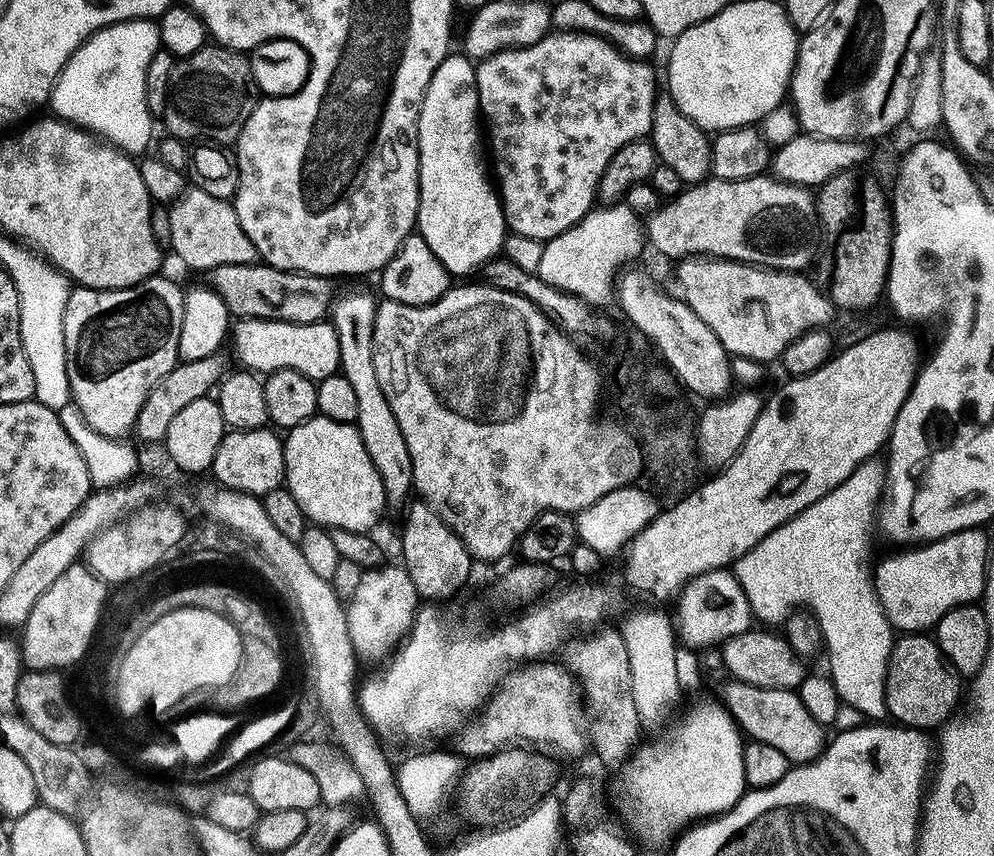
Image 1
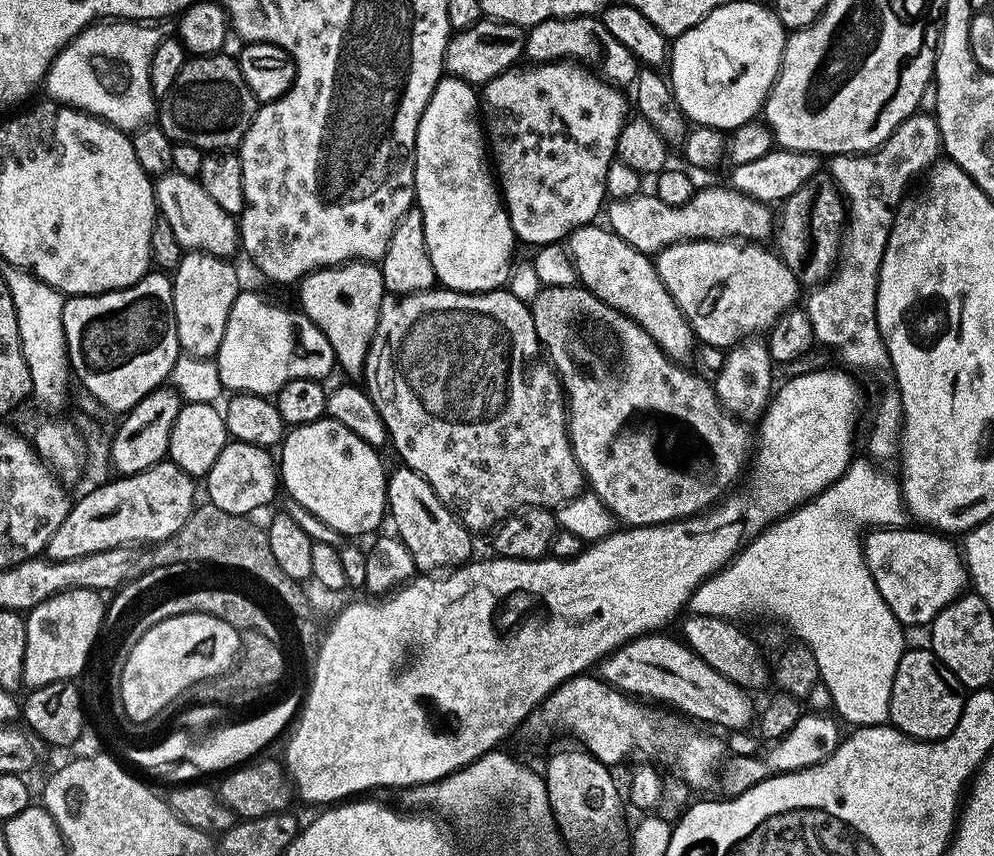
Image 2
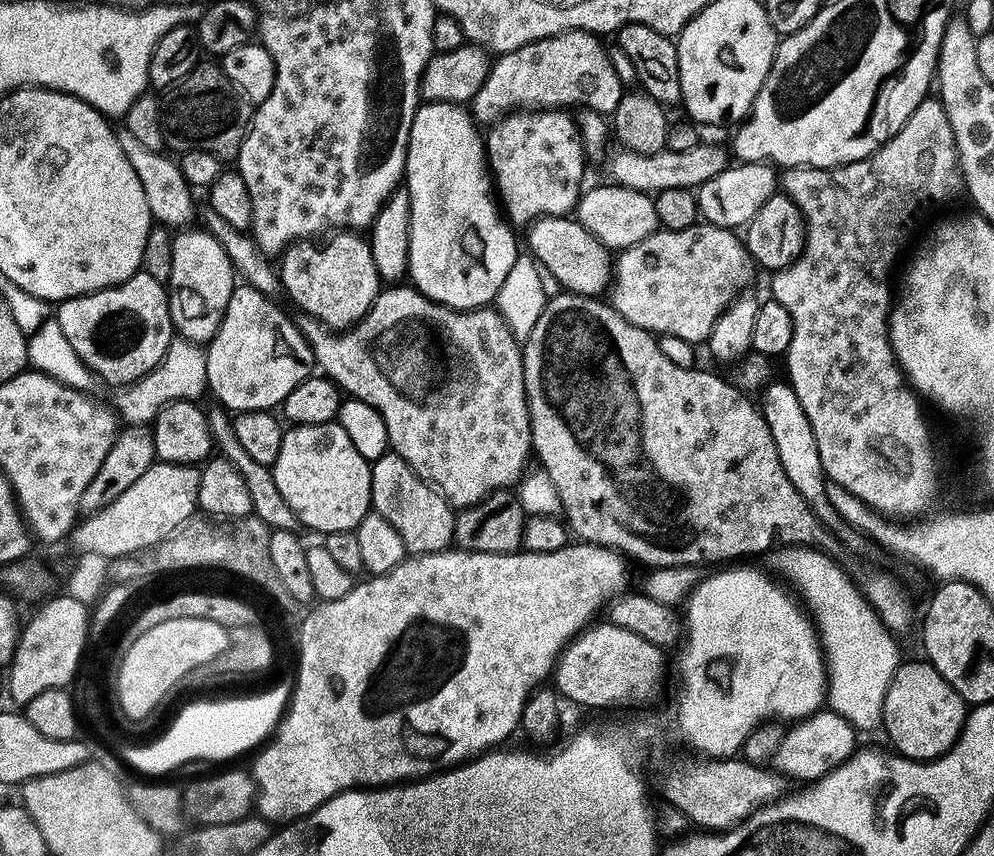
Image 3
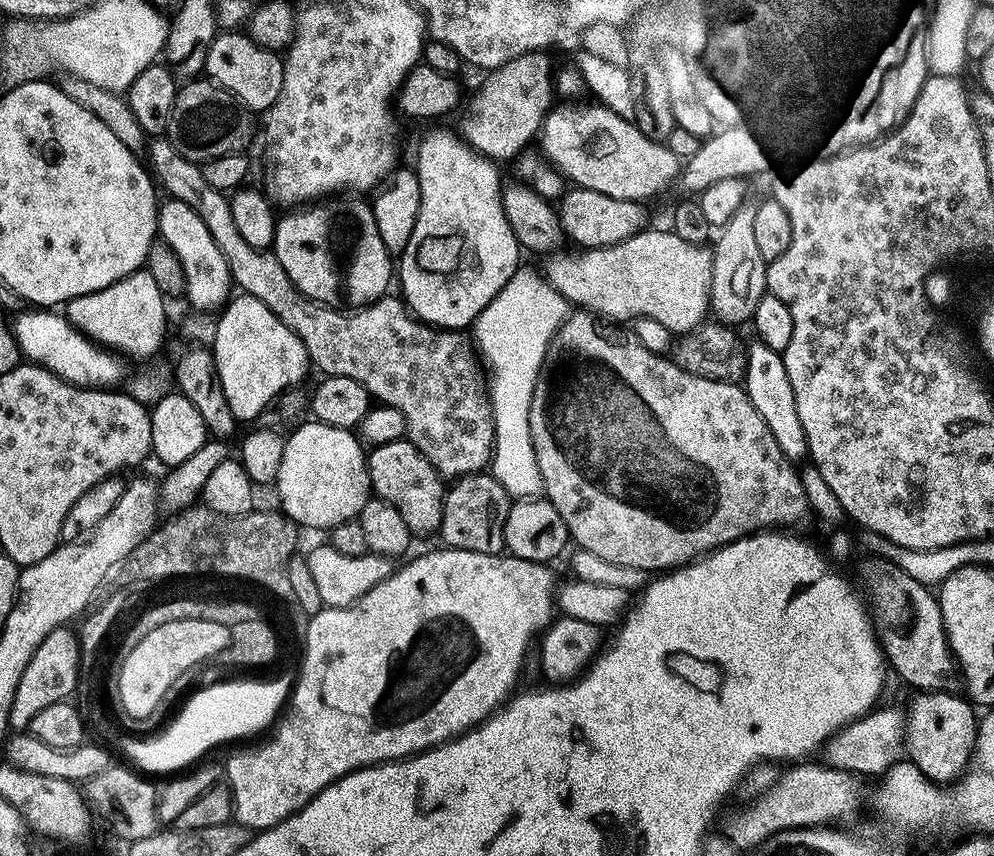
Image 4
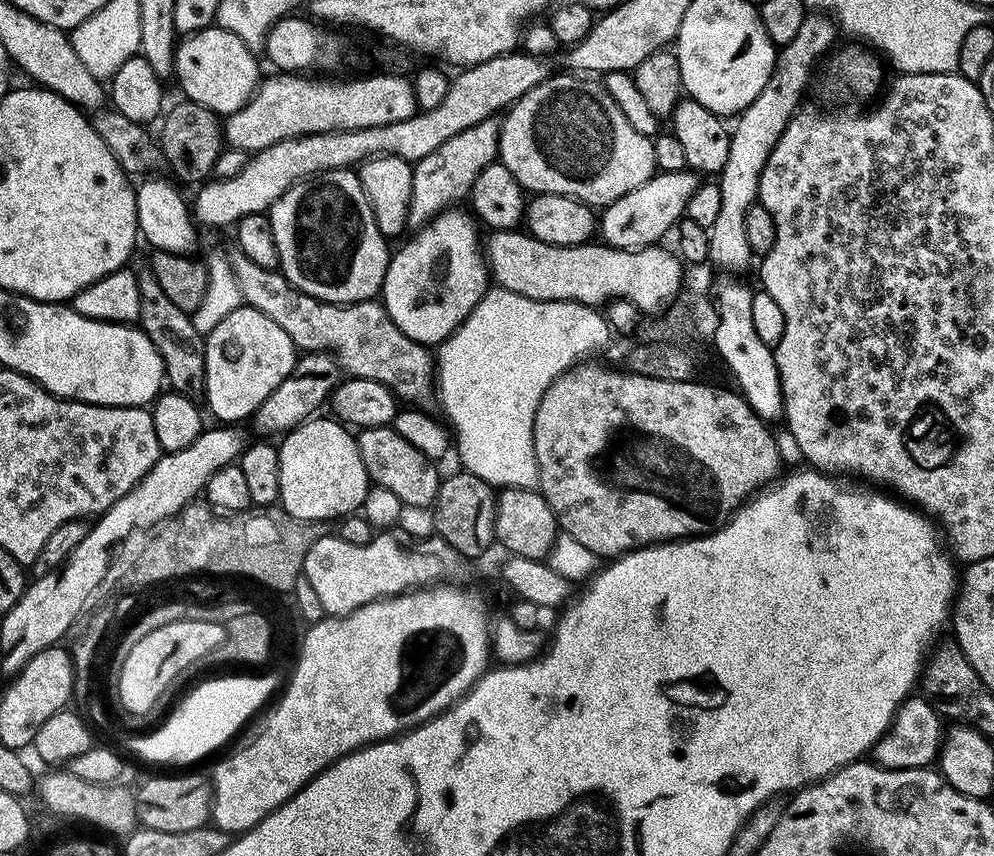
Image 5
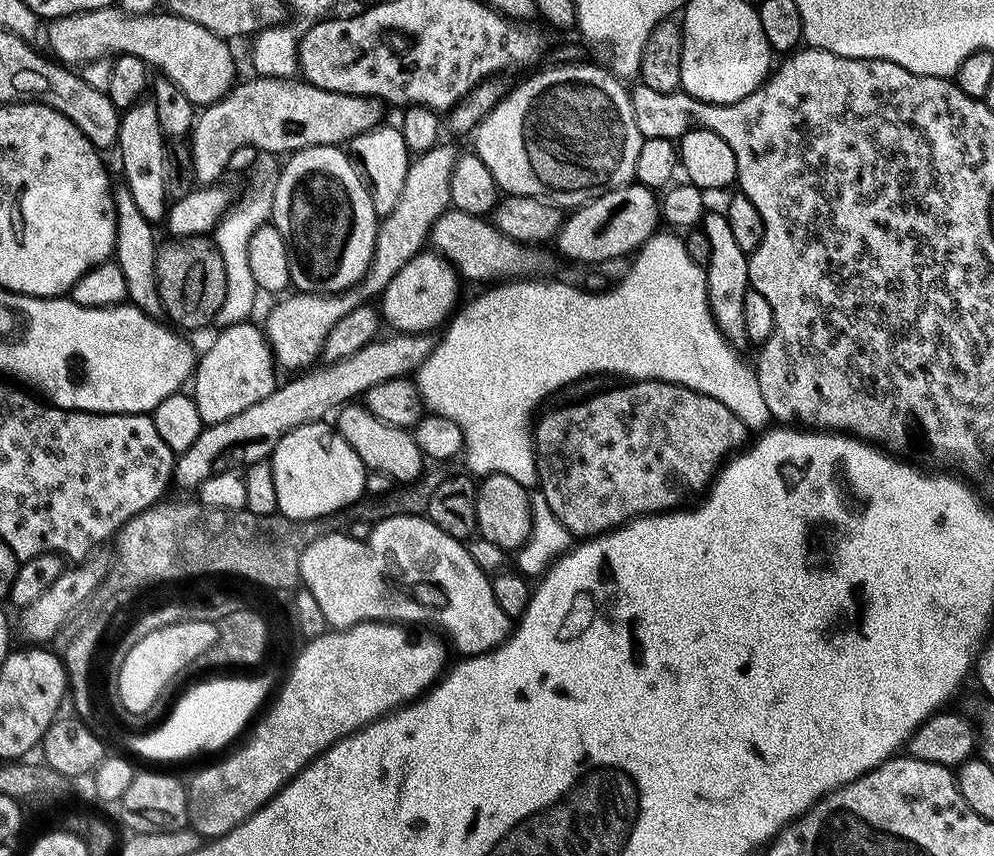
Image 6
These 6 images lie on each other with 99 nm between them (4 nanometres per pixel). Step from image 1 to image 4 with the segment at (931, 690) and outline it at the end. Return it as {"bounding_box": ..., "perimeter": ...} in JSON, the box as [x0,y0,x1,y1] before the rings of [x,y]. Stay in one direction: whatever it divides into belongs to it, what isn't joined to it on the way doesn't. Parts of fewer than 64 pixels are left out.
{"bounding_box":[906,690,977,786],"perimeter":[[[952,690],[920,692],[906,704],[907,755],[928,780],[941,786],[947,786],[964,775],[972,762],[972,751],[976,745],[977,709],[963,695],[956,694]]]}

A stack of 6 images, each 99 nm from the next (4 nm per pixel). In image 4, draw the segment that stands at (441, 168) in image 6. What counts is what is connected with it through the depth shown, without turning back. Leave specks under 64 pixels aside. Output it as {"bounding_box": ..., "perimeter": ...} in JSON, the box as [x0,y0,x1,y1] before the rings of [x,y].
{"bounding_box":[458,51,554,162],"perimeter":[[[543,51],[527,52],[485,75],[488,77],[473,94],[458,129],[461,141],[473,152],[492,162],[501,162],[537,135],[537,122],[543,121],[554,99],[554,76],[548,73],[548,60],[544,56],[547,55]]]}

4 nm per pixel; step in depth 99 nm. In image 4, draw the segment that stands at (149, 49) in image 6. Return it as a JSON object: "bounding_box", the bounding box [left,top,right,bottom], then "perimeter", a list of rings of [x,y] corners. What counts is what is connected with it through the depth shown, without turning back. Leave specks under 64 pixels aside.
{"bounding_box":[203,30,280,114],"perimeter":[[[228,30],[217,35],[206,54],[203,75],[217,88],[223,89],[229,97],[241,100],[249,113],[263,114],[276,101],[280,93],[280,73],[278,60],[269,49],[258,46],[250,36],[236,30]]]}

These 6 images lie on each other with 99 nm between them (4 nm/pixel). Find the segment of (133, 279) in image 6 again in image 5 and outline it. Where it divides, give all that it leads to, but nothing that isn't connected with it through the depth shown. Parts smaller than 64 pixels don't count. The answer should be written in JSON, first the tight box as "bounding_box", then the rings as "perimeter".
{"bounding_box":[138,270,206,398],"perimeter":[[[150,270],[141,271],[138,275],[138,296],[140,298],[140,318],[138,327],[154,342],[154,350],[164,363],[166,384],[173,392],[193,398],[203,397],[204,379],[206,378],[206,358],[204,357],[205,337],[194,330],[194,322],[189,313],[178,310],[174,302],[170,302],[158,283],[158,278]]]}

